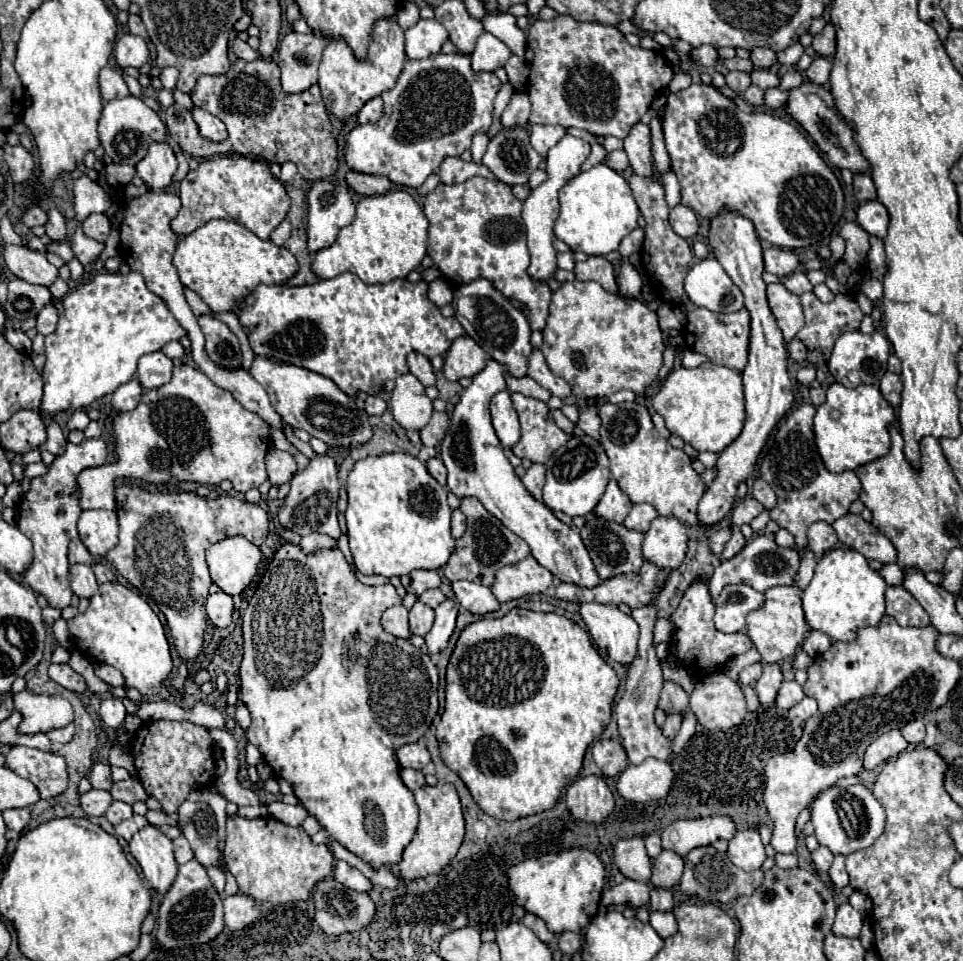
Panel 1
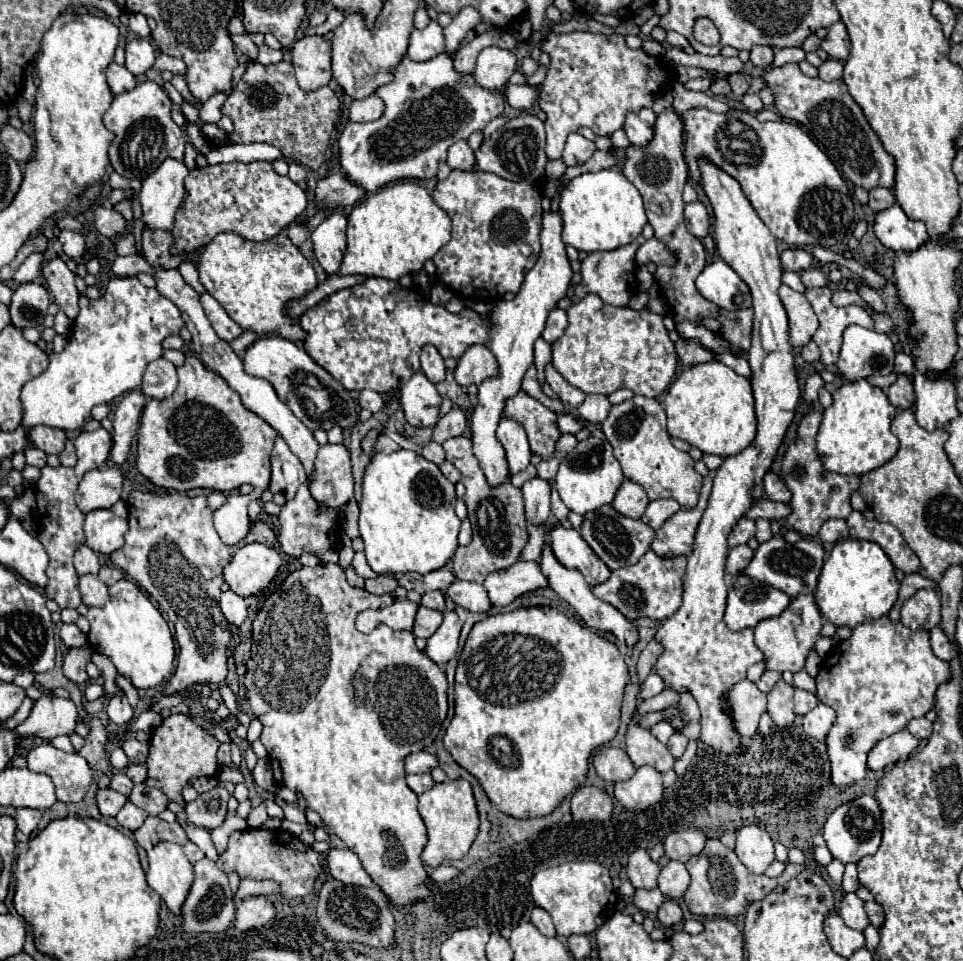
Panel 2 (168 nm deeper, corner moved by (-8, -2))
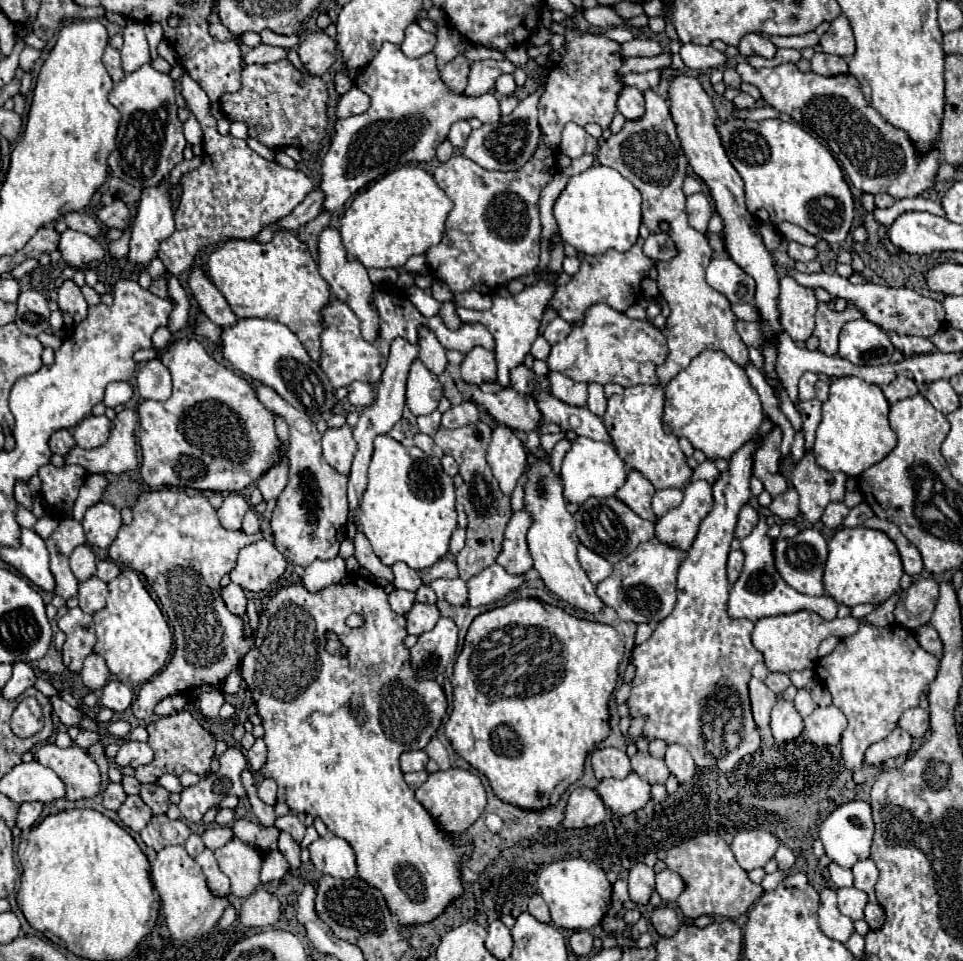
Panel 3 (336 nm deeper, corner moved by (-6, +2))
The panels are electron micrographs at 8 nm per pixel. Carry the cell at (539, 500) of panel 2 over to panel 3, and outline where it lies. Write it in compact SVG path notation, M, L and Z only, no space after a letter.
M522 508L514 512L506 534L504 534L504 544L502 544L502 554L498 556L498 564L506 568L510 574L524 574L532 568L532 556L526 544L526 534L530 530L532 516Z

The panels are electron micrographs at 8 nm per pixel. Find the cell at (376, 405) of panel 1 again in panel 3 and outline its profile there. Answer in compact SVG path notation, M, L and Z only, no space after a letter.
M352 382L348 388L348 400L350 400L350 404L354 404L358 408L370 406L374 402L374 396L376 396L374 388L366 382Z

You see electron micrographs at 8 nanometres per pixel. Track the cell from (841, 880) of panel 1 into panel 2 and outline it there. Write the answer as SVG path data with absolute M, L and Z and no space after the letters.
M848 864L846 866L846 874L842 880L842 886L846 892L858 892L860 882L858 882L858 872L856 872L856 864Z

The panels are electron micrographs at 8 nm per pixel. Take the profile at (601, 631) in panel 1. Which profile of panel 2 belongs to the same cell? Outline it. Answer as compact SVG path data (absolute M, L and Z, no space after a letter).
M548 542L544 544L544 550L542 550L540 570L542 570L542 574L548 578L548 584L550 584L550 588L558 594L558 598L562 598L564 602L568 602L568 604L576 610L576 614L586 622L588 628L592 628L592 630L602 630L602 632L612 632L618 640L624 640L628 646L632 646L632 644L638 642L638 630L634 628L634 624L632 624L620 610L612 608L612 604L598 600L598 598L590 592L590 586L588 586L588 582L584 580L584 576L582 576L580 570L576 570L576 568L566 568L564 564L560 564L558 558L554 556L554 552L552 552L552 548L550 548Z

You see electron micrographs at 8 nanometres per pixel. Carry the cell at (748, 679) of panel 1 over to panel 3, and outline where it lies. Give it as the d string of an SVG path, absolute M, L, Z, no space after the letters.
M770 672L764 680L764 684L774 692L774 694L782 694L788 686L790 686L790 678L788 674L780 674L780 672Z

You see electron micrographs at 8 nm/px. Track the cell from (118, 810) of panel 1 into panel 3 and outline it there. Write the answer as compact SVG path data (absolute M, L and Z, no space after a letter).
M128 796L126 802L124 802L124 804L120 806L120 810L118 810L118 816L120 816L120 820L122 820L124 826L132 828L134 832L140 832L140 830L146 826L146 822L150 820L152 812L150 812L150 808L142 802L140 796Z

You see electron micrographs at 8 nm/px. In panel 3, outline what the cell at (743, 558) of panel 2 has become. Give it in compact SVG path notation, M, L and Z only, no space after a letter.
M730 550L728 554L728 580L730 584L734 584L742 572L742 564L744 564L744 552L742 550Z

